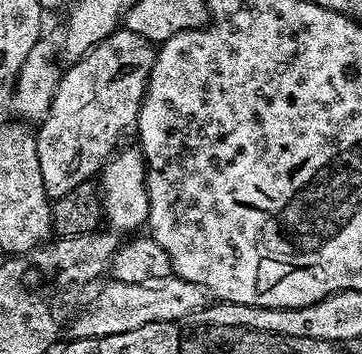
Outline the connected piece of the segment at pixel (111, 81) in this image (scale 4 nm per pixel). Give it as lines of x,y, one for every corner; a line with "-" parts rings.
119,27
69,66
58,80
50,112
36,129
36,155
40,159
40,175
44,179
46,196
57,199
68,195
72,187
91,180
123,144
122,136
138,123
138,112
146,94
146,80
154,66
155,46
131,29

